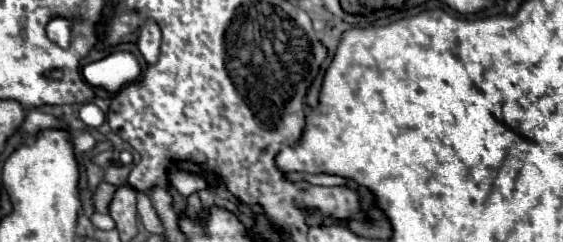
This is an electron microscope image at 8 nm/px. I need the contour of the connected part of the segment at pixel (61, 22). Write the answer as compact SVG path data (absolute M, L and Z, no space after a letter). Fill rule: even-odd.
M55 16L49 24L47 24L47 36L59 44L61 48L67 48L71 46L71 36L73 36L73 18L67 18L67 16Z

